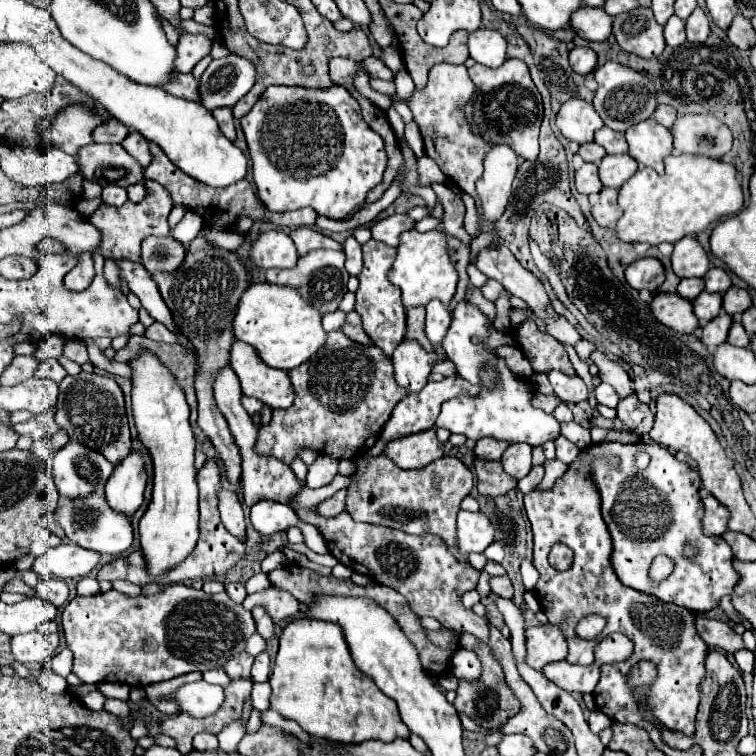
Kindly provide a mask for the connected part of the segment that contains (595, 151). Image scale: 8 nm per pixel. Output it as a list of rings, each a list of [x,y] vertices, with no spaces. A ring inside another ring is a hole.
[[[584,143],[584,145],[580,145],[578,155],[580,155],[584,161],[600,163],[600,161],[602,161],[602,157],[606,155],[606,151],[604,151],[604,147],[600,147],[598,143]]]

